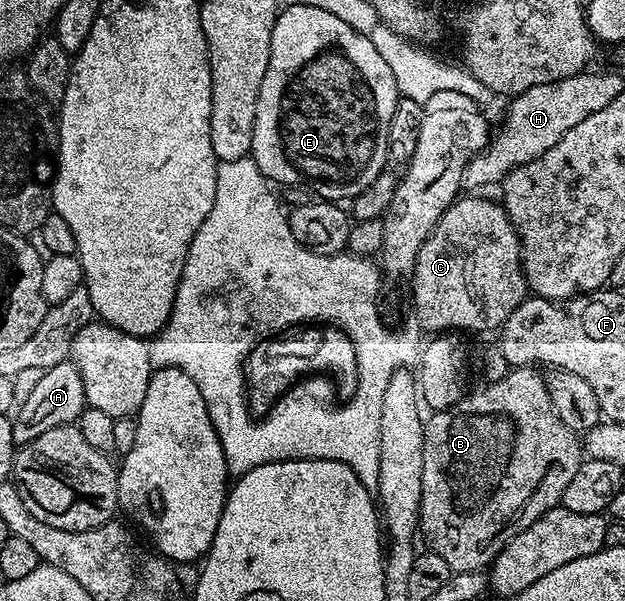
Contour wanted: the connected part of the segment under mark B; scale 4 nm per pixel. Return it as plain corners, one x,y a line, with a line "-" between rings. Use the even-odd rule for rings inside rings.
518,366
509,369
508,373
502,377
489,381
489,386
484,386
481,390
469,393
460,399
450,408
437,410
424,423
424,451
422,452
422,500
420,501
420,528
419,533
426,541
427,549
433,550
446,564
450,564
452,573
461,574
462,572
483,571
489,565
489,555
484,555
484,546
487,542
492,542
504,530
504,525
527,504
532,498
532,493
540,486
540,481
551,472
552,466
568,466
572,468
581,461
582,442
578,437
577,431
572,430
558,416
554,404
550,400
550,392
544,383
544,374
539,369
532,366

